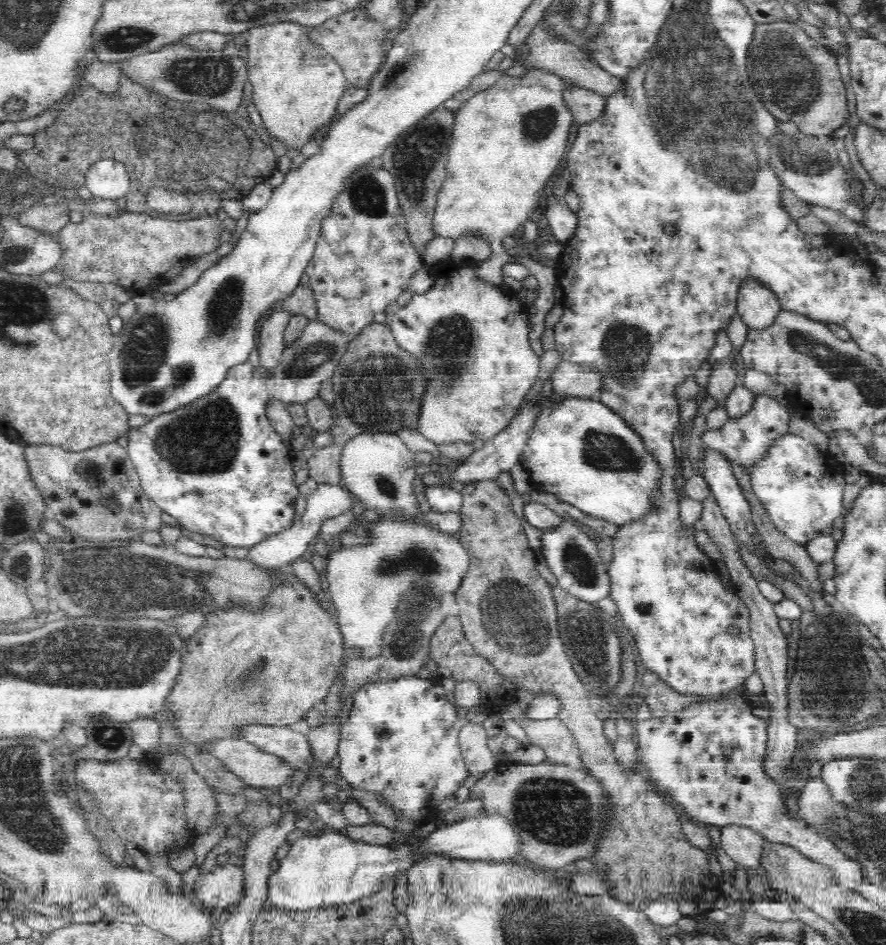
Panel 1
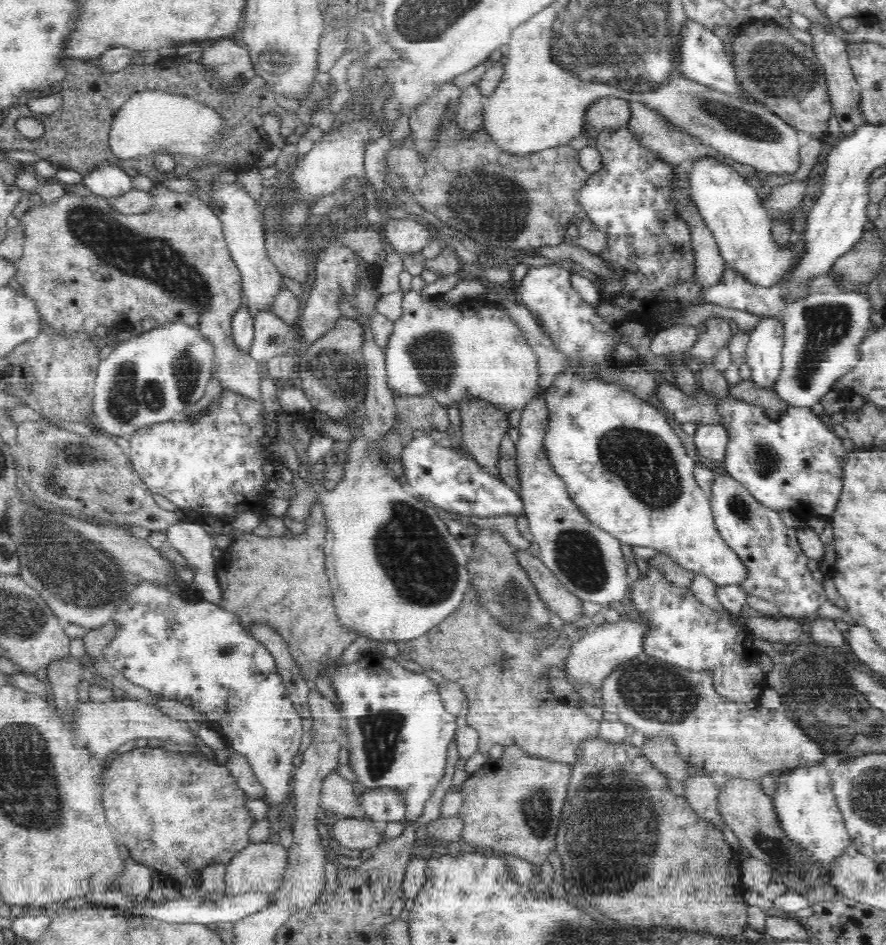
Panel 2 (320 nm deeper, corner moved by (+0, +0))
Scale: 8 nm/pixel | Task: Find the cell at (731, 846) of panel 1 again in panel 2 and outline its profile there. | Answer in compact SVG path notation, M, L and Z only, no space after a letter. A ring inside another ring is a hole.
M700 773L694 778L687 778L684 797L690 808L697 817L706 820L719 834L722 834L726 845L738 854L743 845L721 815L720 795L718 787L714 785L714 780L704 777L704 774Z

